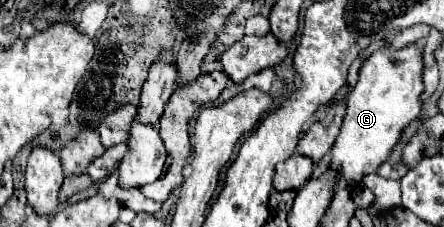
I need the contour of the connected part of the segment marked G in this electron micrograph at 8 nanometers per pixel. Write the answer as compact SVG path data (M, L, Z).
M388 40L362 64L358 82L346 100L346 116L332 148L330 166L340 170L342 180L360 182L364 174L376 172L378 166L388 158L390 150L400 138L402 128L420 114L420 94L424 92L422 72L422 48L408 44L400 50L392 50Z

